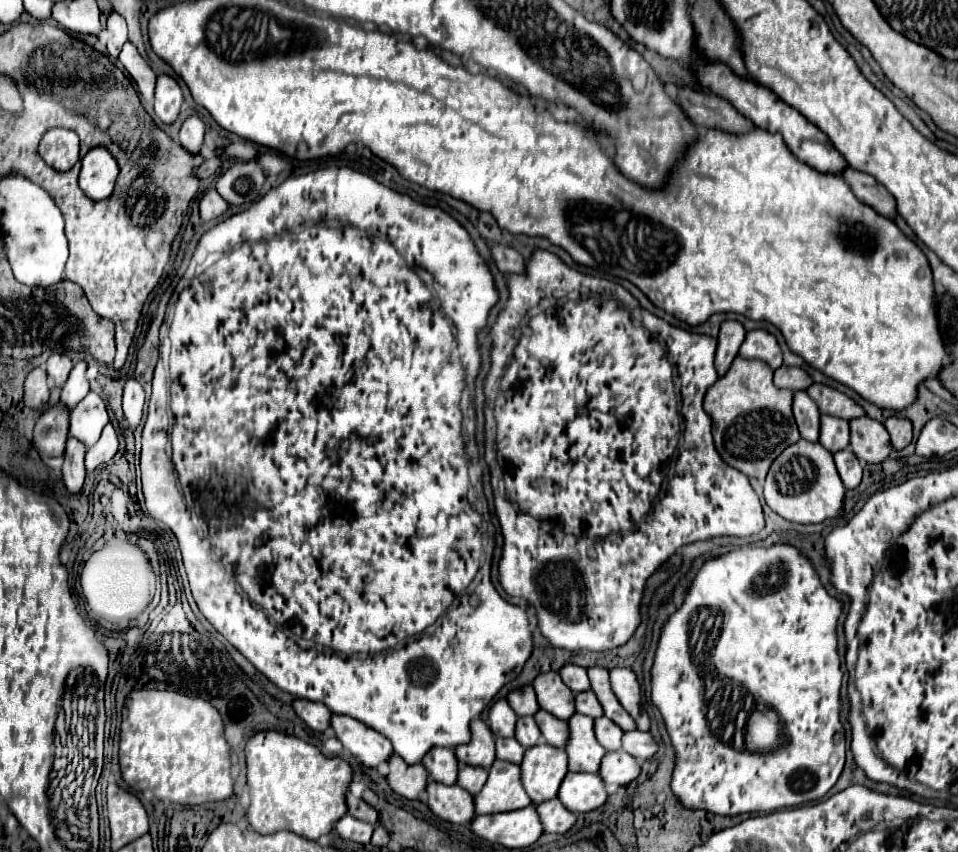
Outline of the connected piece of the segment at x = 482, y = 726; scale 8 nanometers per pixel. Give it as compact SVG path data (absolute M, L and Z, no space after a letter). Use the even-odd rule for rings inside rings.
M482 719L472 721L472 739L460 747L454 749L456 759L466 765L480 765L488 769L492 761L496 759L494 755L494 735L488 729L488 725Z

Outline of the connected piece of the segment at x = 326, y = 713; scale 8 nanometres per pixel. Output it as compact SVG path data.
M296 699L296 703L292 703L292 707L296 707L296 715L314 731L324 731L330 725L330 715L332 713L322 703Z

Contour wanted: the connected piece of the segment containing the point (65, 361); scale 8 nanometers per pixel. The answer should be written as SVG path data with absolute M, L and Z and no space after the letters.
M52 355L46 361L46 371L48 371L48 377L54 381L54 385L62 387L72 371L72 361L66 355Z

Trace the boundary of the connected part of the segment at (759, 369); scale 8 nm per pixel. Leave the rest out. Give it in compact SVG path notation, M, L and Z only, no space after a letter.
M736 357L732 361L732 367L724 377L720 377L704 397L704 411L712 417L712 435L716 443L716 451L720 457L734 469L742 471L748 477L754 477L758 481L764 481L768 467L772 461L792 443L800 439L794 415L792 415L792 391L790 389L778 389L772 383L772 369L764 361L754 361L754 359L744 359Z

